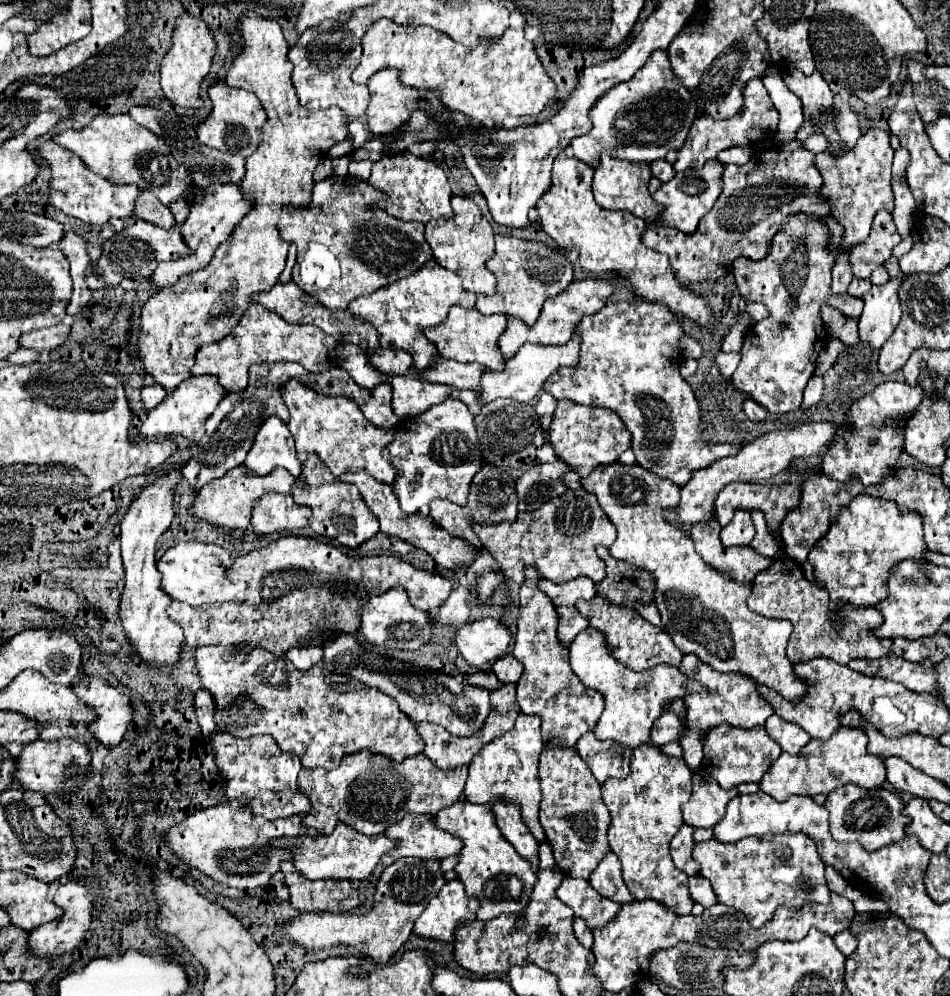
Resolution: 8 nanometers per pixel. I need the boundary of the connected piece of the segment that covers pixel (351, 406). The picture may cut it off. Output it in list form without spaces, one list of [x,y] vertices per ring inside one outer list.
[[[295,377],[283,385],[283,401],[290,413],[287,426],[294,438],[299,459],[305,459],[307,453],[315,451],[335,477],[347,471],[363,469],[376,481],[393,483],[395,471],[389,465],[385,449],[387,443],[393,441],[393,429],[377,429],[363,417],[355,401],[347,397],[321,395],[311,387],[295,381]]]

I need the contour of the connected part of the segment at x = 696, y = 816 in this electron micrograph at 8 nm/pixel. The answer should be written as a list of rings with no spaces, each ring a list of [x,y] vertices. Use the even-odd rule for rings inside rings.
[[[697,769],[693,773],[691,799],[683,805],[683,821],[691,827],[709,829],[725,815],[727,803],[737,795],[737,789],[725,791],[703,769]]]

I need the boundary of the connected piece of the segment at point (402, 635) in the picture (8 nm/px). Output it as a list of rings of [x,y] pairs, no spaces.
[[[397,585],[379,597],[371,597],[371,601],[363,605],[359,631],[373,645],[381,645],[387,649],[419,649],[423,643],[429,643],[431,639],[429,621],[431,613],[415,609],[407,599],[405,589]]]

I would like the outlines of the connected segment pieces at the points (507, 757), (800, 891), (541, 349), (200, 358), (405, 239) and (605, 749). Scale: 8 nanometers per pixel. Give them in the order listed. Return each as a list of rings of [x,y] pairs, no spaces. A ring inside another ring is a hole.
[[[519,713],[515,725],[511,731],[507,731],[503,737],[497,737],[495,741],[489,741],[469,763],[469,777],[465,783],[465,797],[471,803],[495,803],[505,801],[509,805],[519,805],[523,813],[523,823],[531,829],[533,837],[539,843],[545,843],[547,837],[543,837],[543,827],[539,825],[539,801],[541,801],[541,789],[539,789],[539,777],[537,777],[537,765],[539,765],[539,753],[543,749],[541,739],[541,721],[539,715],[525,715]]]
[[[803,833],[745,837],[737,843],[721,843],[717,839],[709,839],[695,843],[693,857],[701,865],[699,873],[711,881],[719,903],[745,913],[747,921],[755,929],[771,921],[775,909],[781,905],[827,905],[831,895],[825,881],[825,865],[817,855],[817,847]]]
[[[573,337],[569,343],[565,345],[559,345],[559,347],[545,347],[545,345],[523,345],[513,359],[509,359],[505,363],[505,369],[503,371],[485,371],[483,377],[481,377],[481,391],[477,393],[479,397],[479,403],[485,405],[485,403],[491,403],[495,399],[501,399],[501,397],[511,397],[515,401],[523,401],[523,403],[529,403],[533,401],[543,383],[547,381],[547,377],[551,377],[559,367],[565,367],[565,365],[577,365],[579,363],[579,339]]]
[[[251,303],[243,313],[237,327],[221,341],[203,345],[195,355],[193,375],[215,375],[227,393],[239,393],[247,387],[247,371],[255,363],[265,361],[295,361],[311,373],[321,373],[337,365],[335,359],[337,341],[329,335],[323,335],[315,325],[291,325],[281,319],[277,313],[265,309],[259,303]]]
[[[351,175],[345,177],[327,177],[319,183],[313,185],[313,197],[311,205],[297,209],[289,205],[281,217],[279,223],[279,233],[287,243],[297,245],[297,265],[293,273],[293,281],[311,297],[315,297],[319,303],[323,303],[327,309],[347,309],[349,301],[361,295],[369,295],[381,287],[387,287],[401,277],[407,277],[415,273],[423,263],[427,263],[433,253],[431,247],[427,245],[423,231],[423,223],[415,221],[399,221],[397,217],[391,217],[385,209],[371,209],[375,201],[379,201],[383,193],[379,189],[367,185],[365,181],[359,181]],[[317,245],[319,255],[309,255],[309,247]]]
[[[585,733],[575,747],[599,783],[607,777],[629,775],[629,761],[633,755],[631,749],[615,741],[599,741],[593,733]]]

